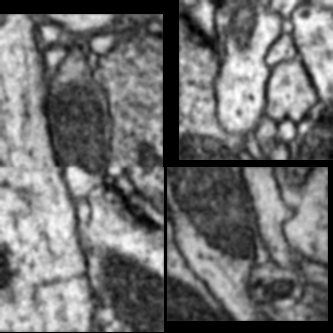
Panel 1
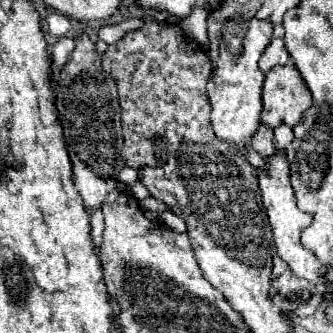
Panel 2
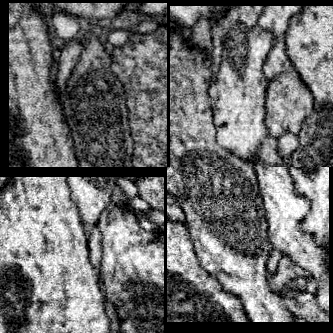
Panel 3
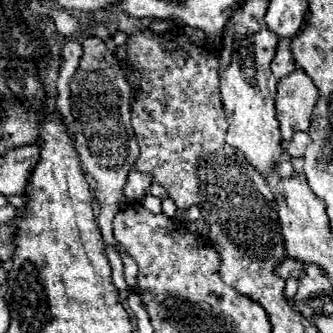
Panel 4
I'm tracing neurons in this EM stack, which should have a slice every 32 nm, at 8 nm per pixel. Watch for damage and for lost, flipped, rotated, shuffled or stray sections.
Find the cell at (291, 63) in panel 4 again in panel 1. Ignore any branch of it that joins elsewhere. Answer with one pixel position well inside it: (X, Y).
(285, 49)

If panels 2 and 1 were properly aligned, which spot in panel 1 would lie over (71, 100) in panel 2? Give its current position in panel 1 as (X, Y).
(60, 109)

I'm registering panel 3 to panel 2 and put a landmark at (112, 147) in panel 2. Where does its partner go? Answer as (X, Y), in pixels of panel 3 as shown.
(121, 150)

